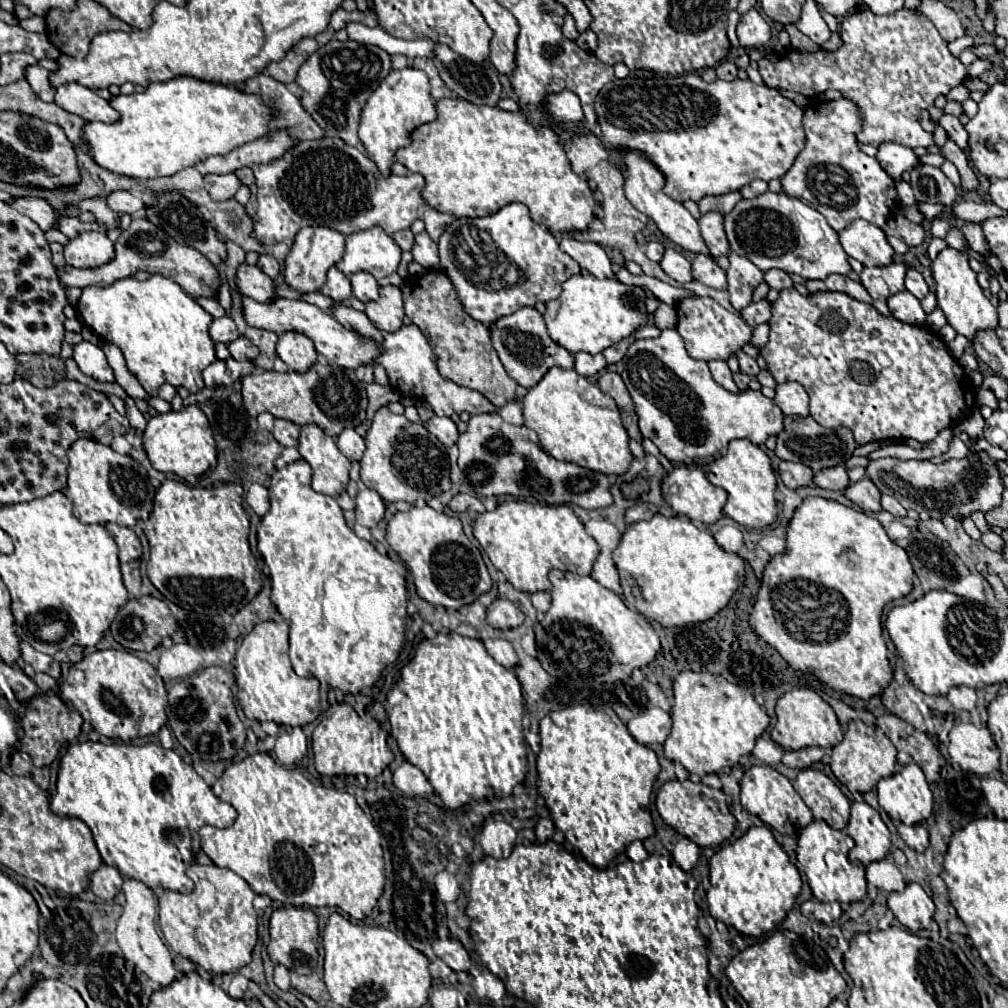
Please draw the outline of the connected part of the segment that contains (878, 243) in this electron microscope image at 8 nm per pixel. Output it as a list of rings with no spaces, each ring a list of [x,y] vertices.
[[[863,219],[851,221],[847,229],[839,231],[839,239],[845,253],[867,267],[889,265],[893,261],[895,253],[887,243],[885,233],[877,225],[871,225],[869,221]]]

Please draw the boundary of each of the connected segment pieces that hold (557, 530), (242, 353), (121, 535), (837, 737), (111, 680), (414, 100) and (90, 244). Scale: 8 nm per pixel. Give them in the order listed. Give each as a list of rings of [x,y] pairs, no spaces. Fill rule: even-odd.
[[[505,501],[495,511],[485,511],[475,519],[473,535],[507,581],[525,593],[549,591],[551,583],[547,575],[551,569],[589,575],[599,555],[597,541],[585,533],[583,523],[567,505]]]
[[[239,337],[239,339],[231,341],[227,347],[229,347],[231,357],[235,361],[247,361],[247,359],[255,359],[259,355],[259,349],[245,337]]]
[[[107,523],[105,529],[115,539],[117,547],[119,547],[119,561],[121,563],[127,563],[131,559],[139,559],[141,557],[139,537],[129,527],[121,527],[117,523]]]
[[[801,687],[801,689],[793,689],[787,691],[775,707],[777,713],[777,725],[771,731],[771,739],[781,745],[783,749],[803,749],[803,747],[823,747],[823,749],[831,749],[837,743],[841,743],[843,739],[843,731],[841,725],[833,713],[833,709],[811,689]]]
[[[105,649],[105,651],[93,651],[93,653],[89,653],[89,655],[85,655],[85,657],[83,657],[83,659],[79,661],[79,663],[75,663],[75,665],[71,667],[71,675],[69,675],[69,681],[67,681],[69,685],[61,685],[61,697],[63,697],[65,701],[69,699],[69,703],[71,703],[71,705],[73,705],[73,707],[75,707],[75,709],[77,709],[77,711],[79,711],[79,713],[83,715],[83,717],[87,717],[87,719],[89,719],[89,723],[93,725],[93,729],[95,729],[95,731],[99,731],[101,735],[105,735],[105,737],[111,737],[111,739],[123,739],[123,741],[129,741],[129,739],[133,739],[133,737],[147,737],[147,735],[153,735],[153,733],[157,733],[157,731],[159,731],[159,729],[161,729],[161,727],[165,725],[165,721],[167,721],[167,713],[165,713],[165,707],[167,707],[167,691],[165,691],[165,685],[163,685],[163,679],[159,677],[159,673],[157,673],[157,669],[155,669],[153,665],[149,665],[149,663],[147,663],[147,661],[143,661],[143,659],[139,659],[137,655],[133,655],[133,653],[129,653],[129,651],[117,651],[117,649]],[[77,669],[85,673],[85,683],[83,683],[83,685],[79,685],[79,683],[75,683],[75,681],[73,681],[73,677],[71,677],[71,675],[73,675],[73,671],[77,671]]]
[[[407,65],[405,69],[391,69],[391,73],[381,81],[379,89],[375,89],[375,93],[367,99],[361,111],[359,137],[377,167],[383,173],[389,173],[395,161],[395,151],[409,145],[409,131],[421,123],[433,121],[435,117],[437,109],[431,97],[431,85],[427,75],[421,69],[411,69],[411,65]]]
[[[95,231],[79,233],[77,237],[69,239],[69,243],[65,245],[67,265],[79,267],[79,269],[105,265],[113,259],[113,255],[115,255],[115,249],[109,237]]]

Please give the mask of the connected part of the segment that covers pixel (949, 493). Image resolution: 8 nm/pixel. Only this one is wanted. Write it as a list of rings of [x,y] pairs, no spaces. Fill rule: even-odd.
[[[973,453],[973,455],[967,455],[963,459],[945,461],[941,465],[933,465],[929,461],[915,461],[915,459],[901,461],[901,459],[885,457],[885,459],[877,459],[877,461],[869,461],[869,465],[865,469],[867,469],[867,477],[879,487],[881,493],[895,497],[905,509],[927,511],[929,517],[935,517],[935,519],[943,519],[945,515],[969,517],[973,511],[987,513],[989,509],[993,509],[1001,503],[1001,491],[1003,491],[1001,473],[987,453]]]

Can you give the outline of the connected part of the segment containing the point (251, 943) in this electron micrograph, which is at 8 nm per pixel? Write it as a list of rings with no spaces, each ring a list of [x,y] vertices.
[[[197,865],[189,867],[189,877],[195,881],[209,881],[215,887],[215,907],[209,911],[201,911],[197,905],[197,897],[201,887],[197,887],[183,895],[177,891],[161,891],[159,893],[159,925],[165,935],[167,945],[181,957],[197,963],[207,973],[223,975],[235,973],[243,965],[251,963],[251,951],[257,943],[257,911],[253,907],[255,893],[247,885],[243,877],[233,873],[231,869],[221,869],[217,865]]]

